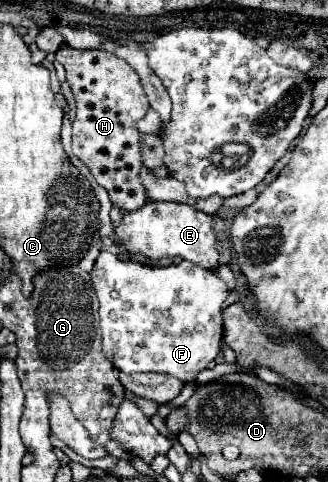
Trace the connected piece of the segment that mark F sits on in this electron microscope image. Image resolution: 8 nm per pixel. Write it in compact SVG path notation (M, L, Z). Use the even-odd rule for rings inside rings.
M103 251L91 269L93 289L101 303L103 353L123 373L165 373L183 383L195 383L197 375L221 351L221 305L229 287L215 271L181 261L167 267L151 267L121 261Z

